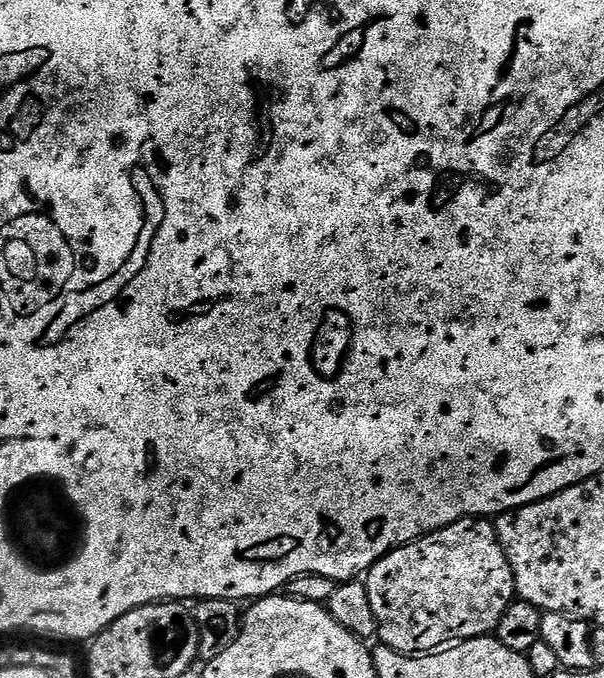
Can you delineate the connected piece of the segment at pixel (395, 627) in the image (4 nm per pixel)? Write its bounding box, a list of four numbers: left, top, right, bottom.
[366,518,517,656]

